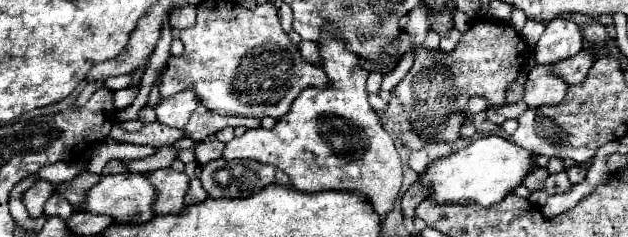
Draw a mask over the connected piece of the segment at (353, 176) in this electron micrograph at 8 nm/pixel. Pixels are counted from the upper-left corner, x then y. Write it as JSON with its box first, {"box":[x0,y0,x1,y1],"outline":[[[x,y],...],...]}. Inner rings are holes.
{"box":[223,24,403,218],"outline":[[[329,24],[321,26],[321,38],[317,46],[319,46],[319,66],[329,78],[327,86],[305,88],[291,104],[291,110],[277,120],[273,130],[257,128],[257,130],[247,130],[241,138],[233,138],[229,144],[225,144],[223,160],[227,162],[259,160],[263,164],[273,164],[281,168],[285,174],[289,174],[293,186],[301,192],[319,192],[319,190],[363,192],[367,200],[371,200],[379,216],[385,218],[385,214],[393,208],[393,202],[399,194],[403,182],[403,170],[401,170],[401,158],[393,146],[393,138],[383,130],[377,112],[371,108],[367,100],[365,82],[369,72],[359,64],[359,56],[349,50],[349,44],[341,36],[341,32],[331,30]]]}

